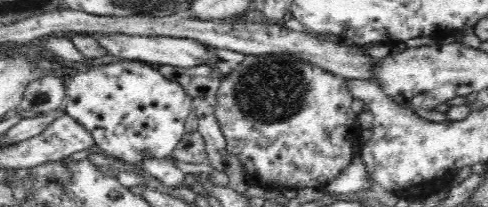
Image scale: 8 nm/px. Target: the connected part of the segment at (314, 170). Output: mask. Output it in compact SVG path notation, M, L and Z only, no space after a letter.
M292 54L245 55L244 60L237 65L234 71L223 76L214 98L214 113L225 136L226 151L228 154L235 154L239 158L239 162L245 169L245 180L249 185L257 185L266 190L271 186L277 186L279 189L284 186L298 189L311 186L324 190L329 181L335 180L351 164L353 158L352 143L357 136L355 122L358 114L351 110L351 102L353 102L354 96L348 91L344 80L343 76L329 72L316 64L309 64Z

